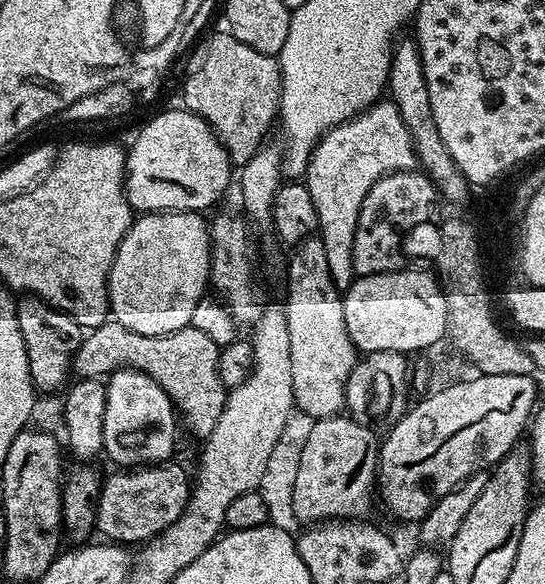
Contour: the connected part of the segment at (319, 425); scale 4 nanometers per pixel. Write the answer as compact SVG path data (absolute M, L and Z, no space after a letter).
M350 415L323 417L315 420L311 433L300 451L300 467L296 471L296 487L292 487L292 511L300 523L317 523L335 519L362 519L370 504L376 501L379 438L374 438L369 424L354 421Z

